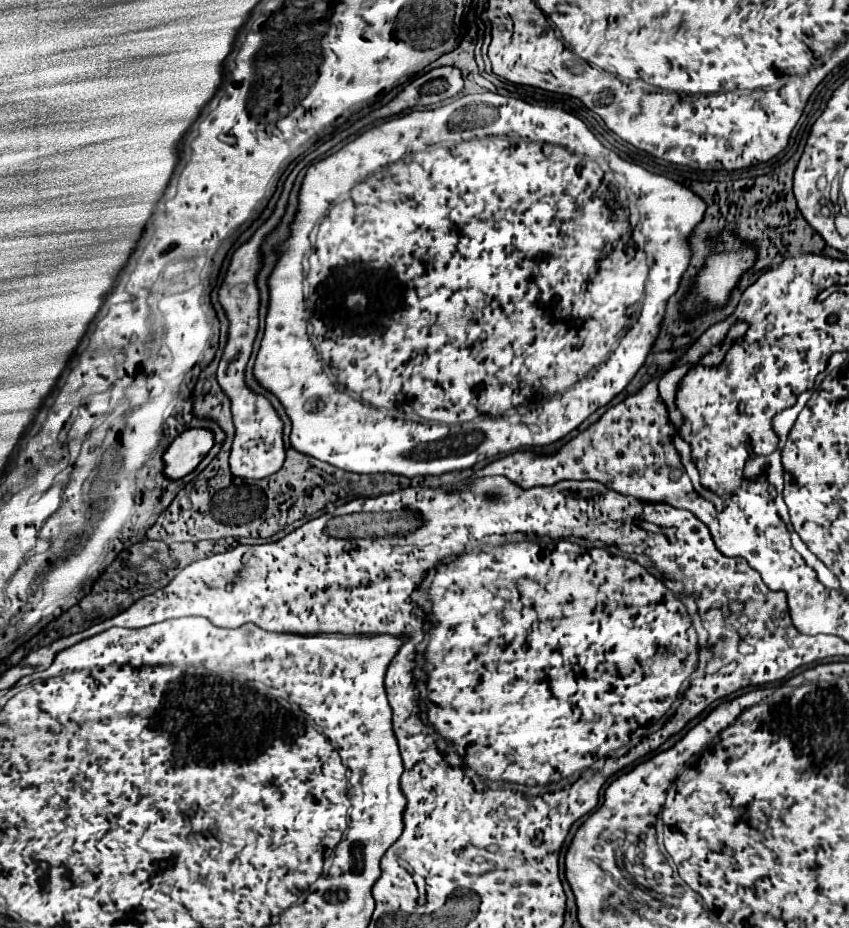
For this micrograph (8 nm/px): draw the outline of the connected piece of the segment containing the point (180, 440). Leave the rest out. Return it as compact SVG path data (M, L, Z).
M186 429L180 433L164 453L164 473L170 479L182 479L192 473L198 463L214 447L214 433L210 429Z

